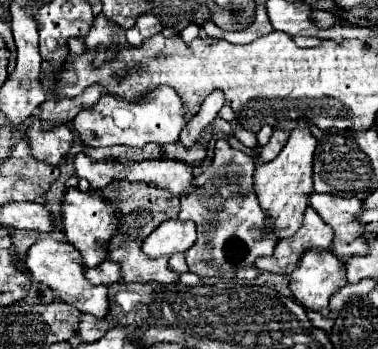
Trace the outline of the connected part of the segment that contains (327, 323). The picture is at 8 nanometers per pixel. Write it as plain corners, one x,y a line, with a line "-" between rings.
308,312
308,316
310,316
314,328
320,328
324,330
324,332
330,332
334,326
334,318
330,318
330,316
324,317
320,314
312,314
312,312

